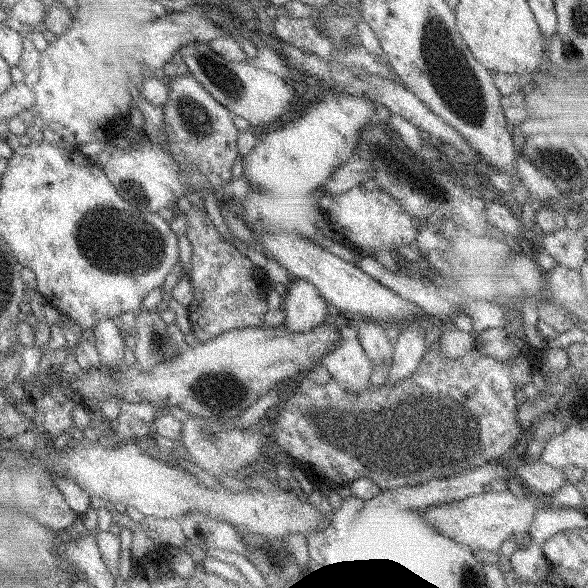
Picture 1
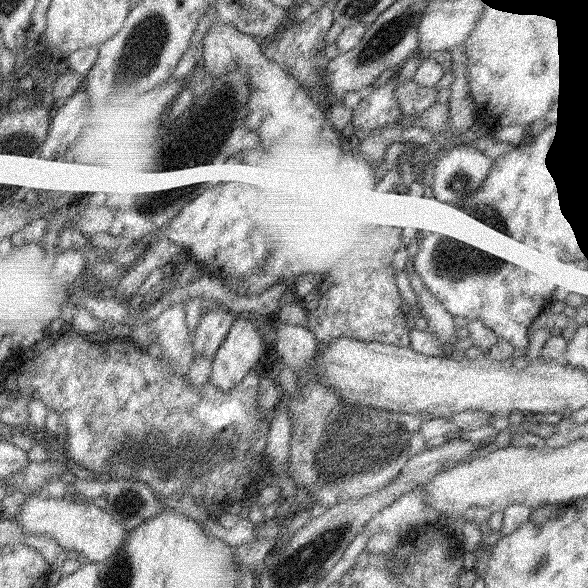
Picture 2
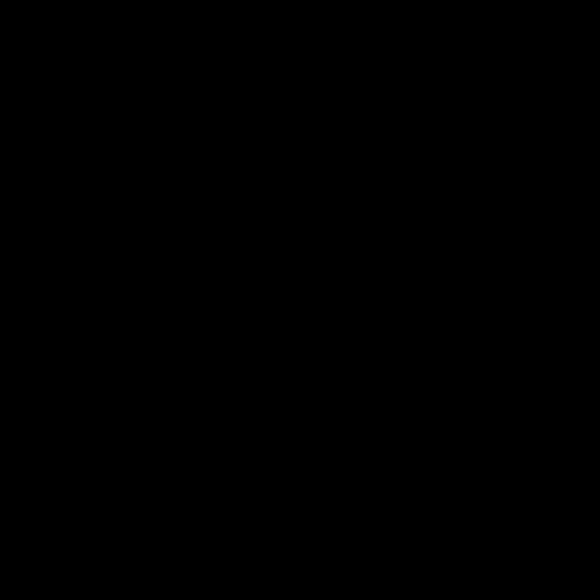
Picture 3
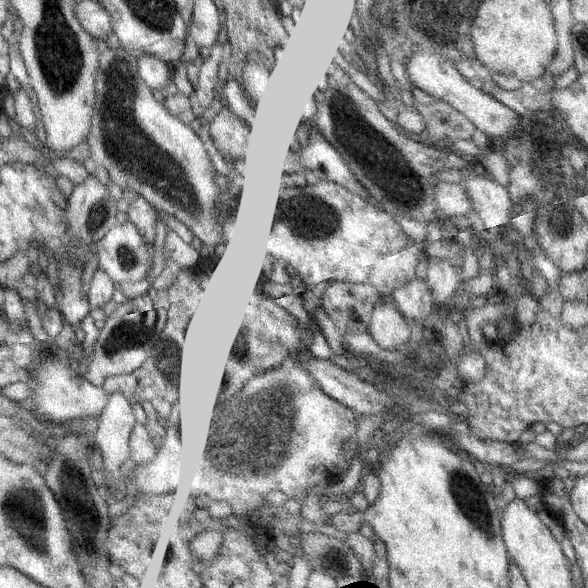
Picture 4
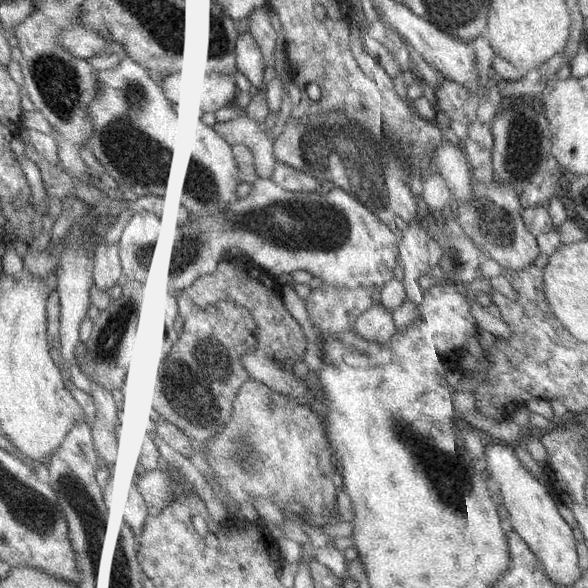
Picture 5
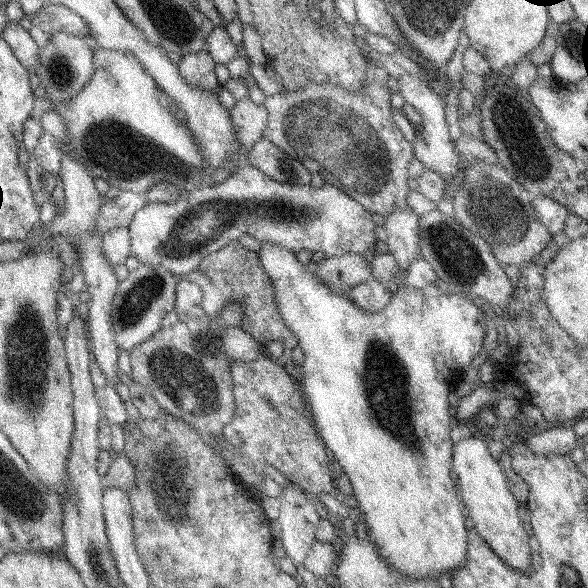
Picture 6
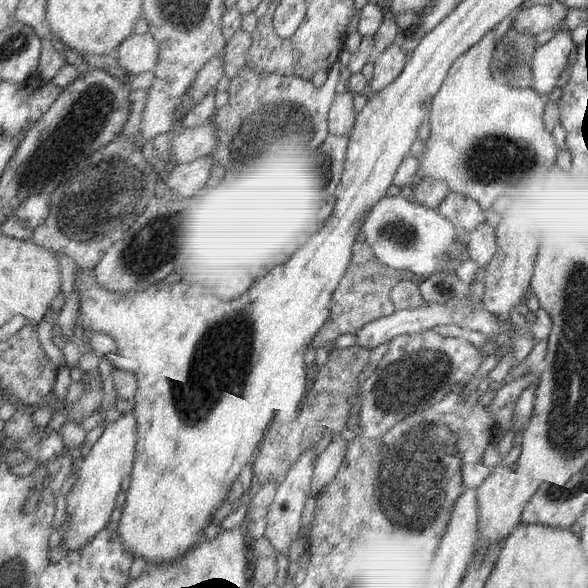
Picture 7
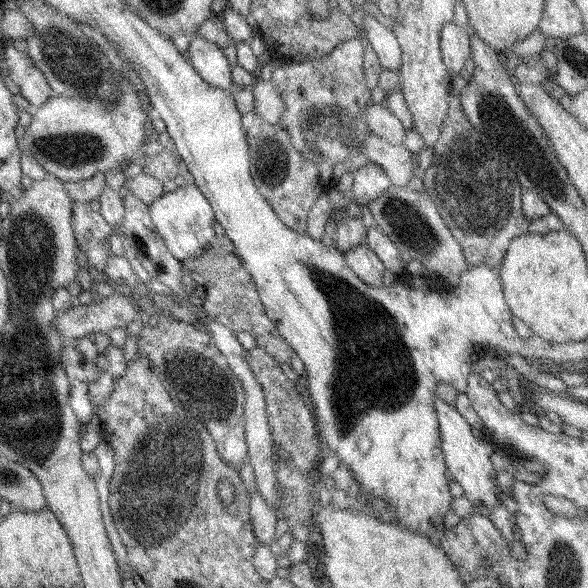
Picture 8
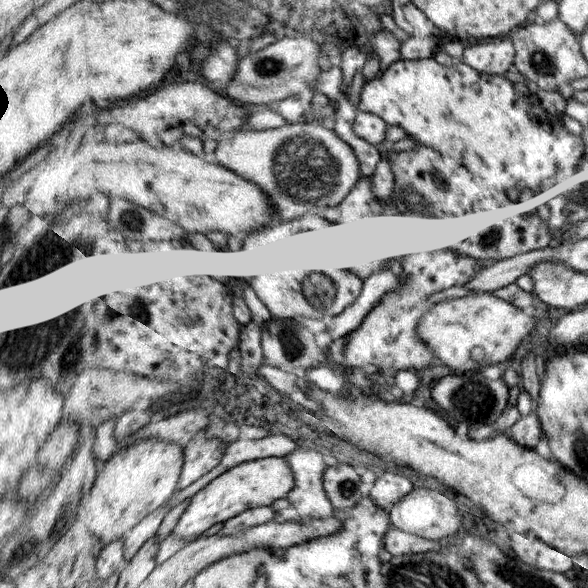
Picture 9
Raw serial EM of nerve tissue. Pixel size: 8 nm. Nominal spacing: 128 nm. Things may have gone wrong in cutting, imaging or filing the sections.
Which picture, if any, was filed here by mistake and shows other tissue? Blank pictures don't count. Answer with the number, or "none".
9

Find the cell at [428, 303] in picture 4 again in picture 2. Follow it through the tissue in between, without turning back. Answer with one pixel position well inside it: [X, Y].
[213, 328]

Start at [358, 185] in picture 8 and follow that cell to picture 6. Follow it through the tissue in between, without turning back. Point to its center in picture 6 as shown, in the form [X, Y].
[402, 225]

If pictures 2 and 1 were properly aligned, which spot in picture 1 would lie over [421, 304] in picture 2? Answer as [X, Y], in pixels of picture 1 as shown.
[168, 292]

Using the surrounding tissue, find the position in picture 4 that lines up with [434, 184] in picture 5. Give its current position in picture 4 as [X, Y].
[437, 190]

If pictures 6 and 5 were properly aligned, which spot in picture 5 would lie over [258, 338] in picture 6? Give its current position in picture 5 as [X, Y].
[260, 352]

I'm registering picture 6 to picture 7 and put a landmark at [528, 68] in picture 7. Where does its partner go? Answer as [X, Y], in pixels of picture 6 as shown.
[52, 66]

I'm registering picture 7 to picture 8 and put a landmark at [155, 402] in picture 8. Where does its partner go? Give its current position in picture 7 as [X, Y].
[452, 403]

